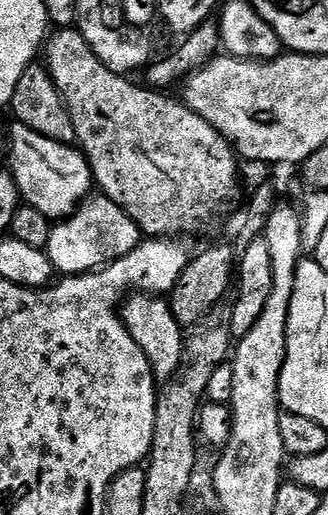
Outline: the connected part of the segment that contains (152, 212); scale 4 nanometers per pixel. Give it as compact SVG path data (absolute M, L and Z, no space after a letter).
M61 28L56 33L57 35L54 38L52 35L48 39L47 45L44 47L43 62L44 65L49 67L49 74L55 80L55 88L59 88L59 92L71 112L71 120L75 124L75 136L77 137L76 145L89 162L96 189L104 197L109 198L115 204L119 204L119 208L123 208L123 212L127 212L127 216L131 216L131 220L140 228L142 235L151 238L172 238L174 236L185 236L181 234L193 234L204 222L212 220L213 210L221 210L224 206L229 206L236 200L238 159L235 157L235 151L218 130L213 128L207 120L203 120L203 116L191 112L191 108L187 108L184 102L176 97L173 97L174 99L168 98L165 95L168 93L146 88L144 85L141 85L142 87L136 86L135 83L129 82L133 80L130 80L126 75L111 72L111 68L103 65L95 56L95 52L91 52L91 48L87 44L87 40L83 40L80 30Z

